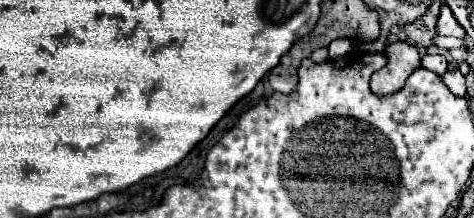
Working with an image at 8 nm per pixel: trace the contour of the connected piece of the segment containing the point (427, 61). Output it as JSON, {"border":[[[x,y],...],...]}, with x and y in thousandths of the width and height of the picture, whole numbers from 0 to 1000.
{"border":[[[897,248],[897,257],[888,266],[888,303],[930,349],[930,339],[943,321],[947,294],[943,294],[939,257],[926,257],[926,248]]]}

